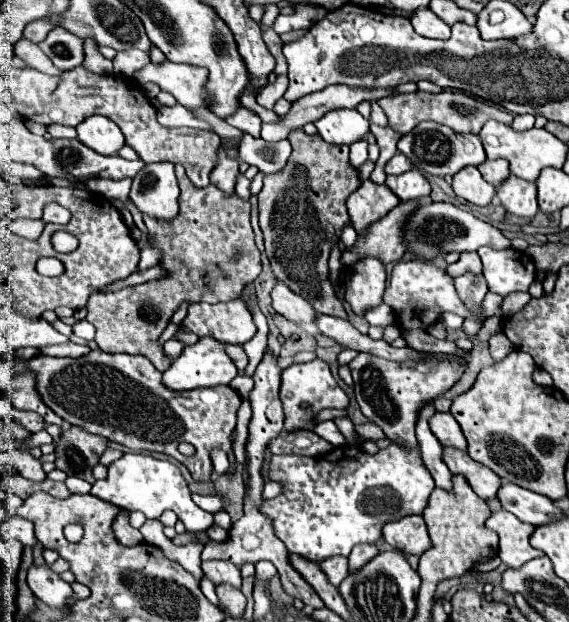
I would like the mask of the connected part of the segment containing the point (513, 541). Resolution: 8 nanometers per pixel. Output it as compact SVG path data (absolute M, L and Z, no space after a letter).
M506 510L496 512L486 520L486 526L500 536L498 556L504 566L520 568L522 564L542 556L540 550L530 546L530 536L534 532L534 526L520 522L514 514Z

